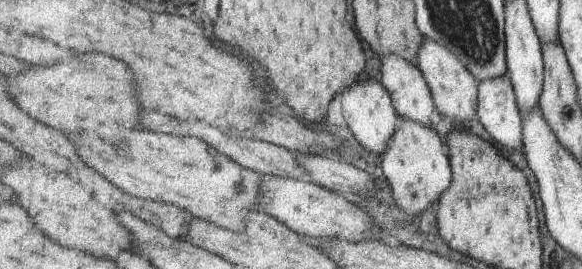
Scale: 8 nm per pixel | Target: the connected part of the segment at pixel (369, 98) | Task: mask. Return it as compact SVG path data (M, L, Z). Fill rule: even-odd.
M362 76L342 92L342 115L346 125L365 149L384 154L399 127L399 114L393 103L392 94L381 81Z

